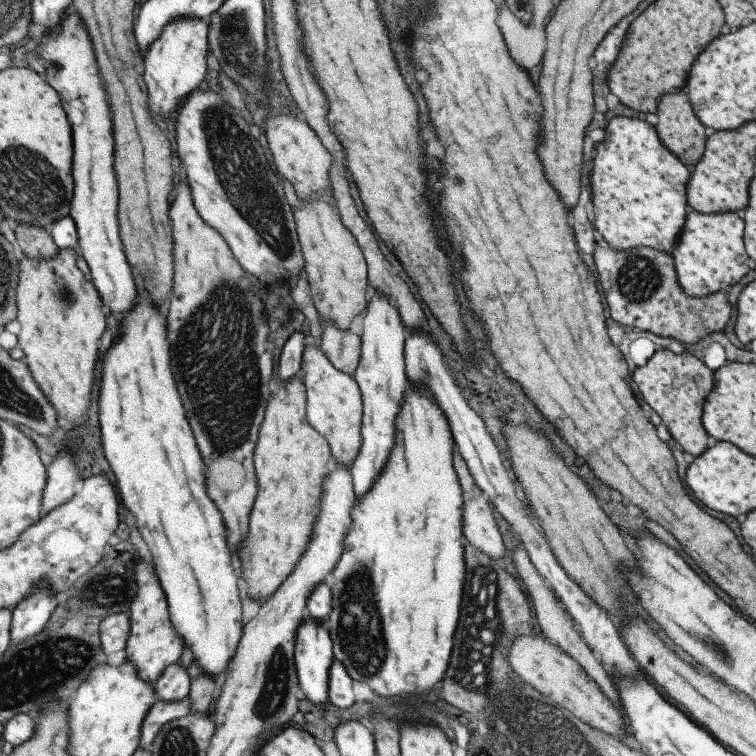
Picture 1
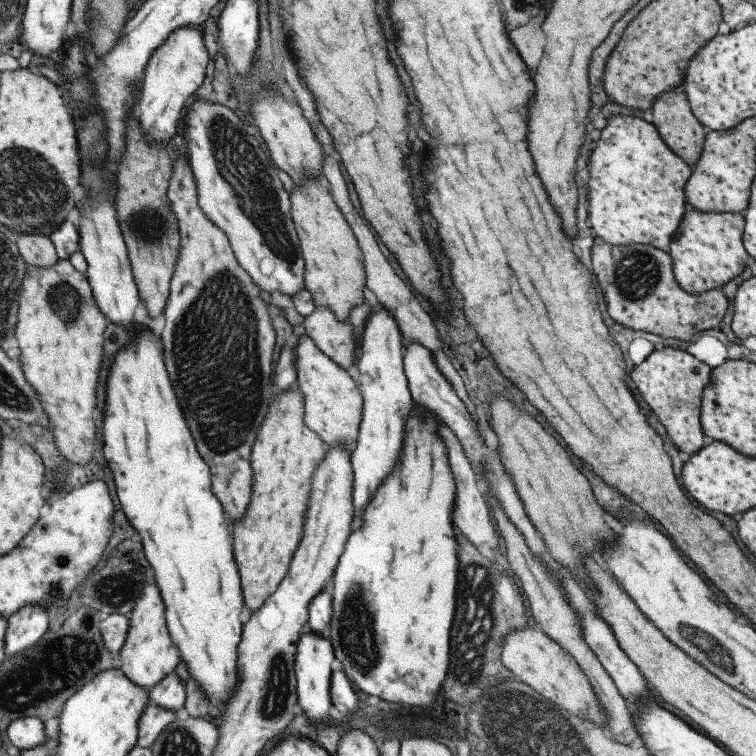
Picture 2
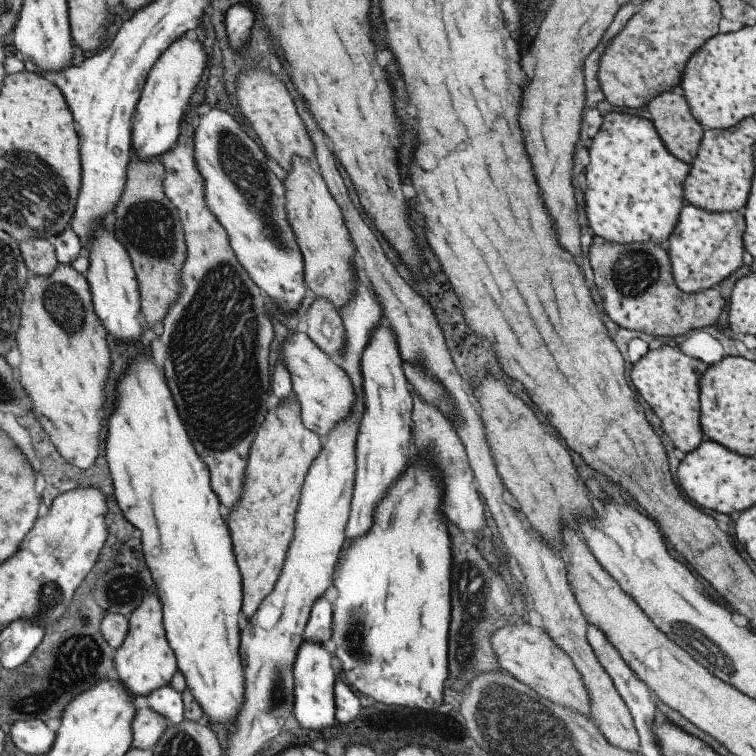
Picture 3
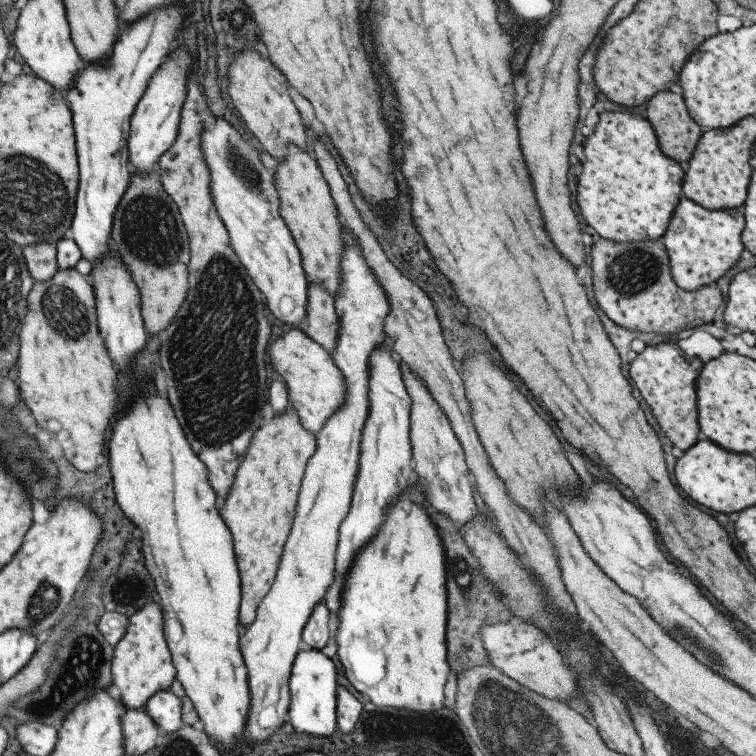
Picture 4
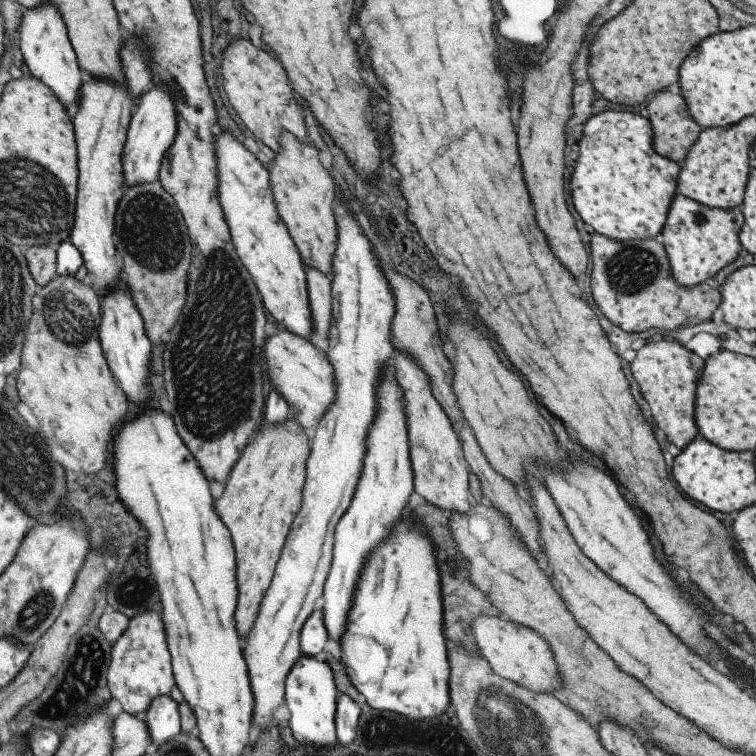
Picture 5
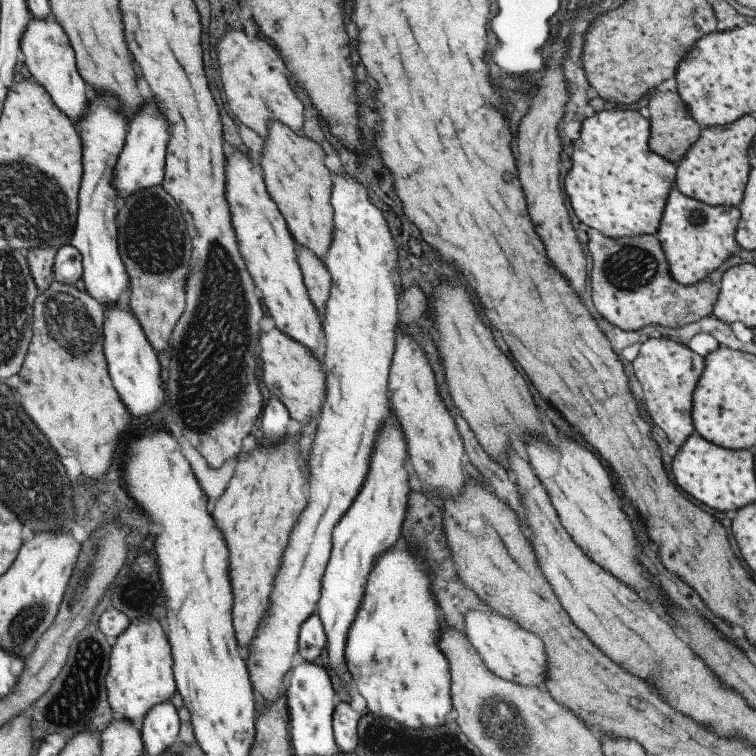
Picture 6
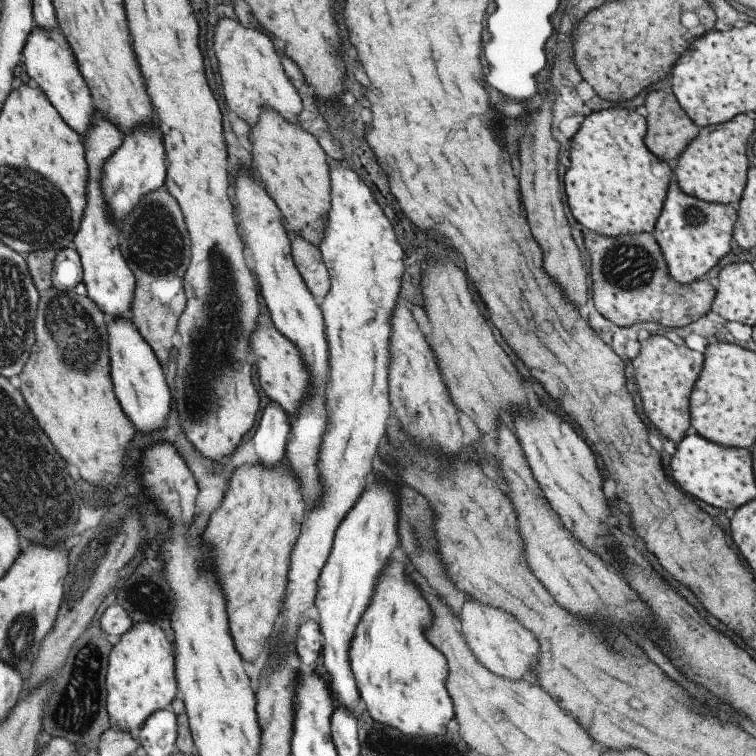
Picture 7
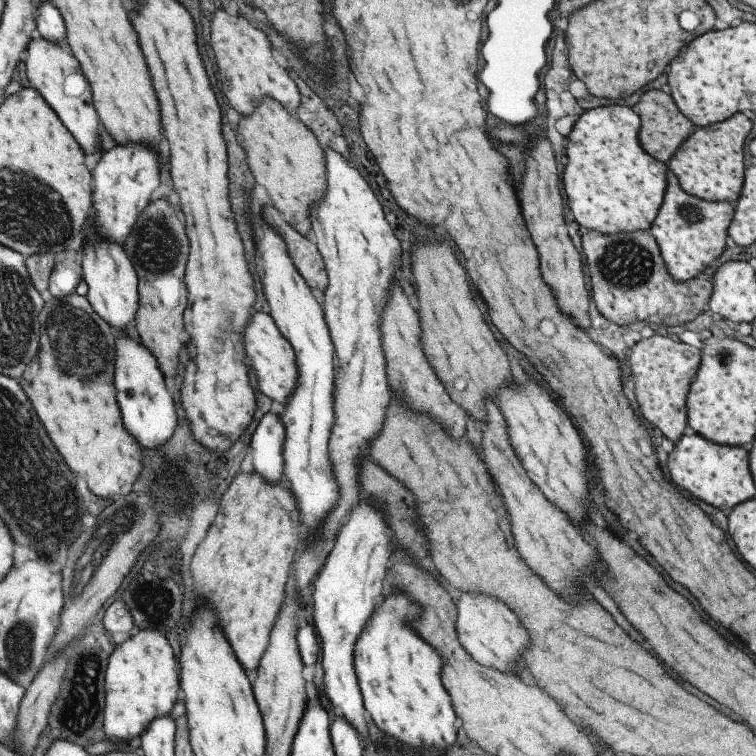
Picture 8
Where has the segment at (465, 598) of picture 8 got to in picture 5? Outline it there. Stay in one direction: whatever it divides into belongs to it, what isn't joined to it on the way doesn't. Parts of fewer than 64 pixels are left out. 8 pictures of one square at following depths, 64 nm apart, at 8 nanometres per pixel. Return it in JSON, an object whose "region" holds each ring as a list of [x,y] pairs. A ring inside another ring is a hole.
{"region":[[[475,617],[470,624],[472,635],[481,658],[491,670],[504,679],[530,690],[531,692],[555,692],[561,684],[555,660],[549,654],[547,642],[533,630],[501,617]]]}

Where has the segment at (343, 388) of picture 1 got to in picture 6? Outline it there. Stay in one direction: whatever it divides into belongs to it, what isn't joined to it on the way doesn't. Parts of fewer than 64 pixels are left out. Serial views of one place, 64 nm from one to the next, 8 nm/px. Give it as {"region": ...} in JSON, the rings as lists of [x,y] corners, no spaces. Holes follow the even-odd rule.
{"region":[[[273,327],[269,332],[261,333],[258,338],[259,358],[263,362],[263,384],[269,394],[280,400],[288,415],[305,426],[311,419],[317,419],[326,396],[326,378],[317,357],[301,343],[288,337]]]}

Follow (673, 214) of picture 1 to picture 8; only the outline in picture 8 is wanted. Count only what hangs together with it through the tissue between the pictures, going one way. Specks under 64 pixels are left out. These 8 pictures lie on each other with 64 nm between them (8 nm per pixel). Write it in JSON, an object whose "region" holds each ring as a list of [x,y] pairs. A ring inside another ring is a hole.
{"region":[[[605,105],[589,109],[581,114],[568,135],[565,165],[561,182],[567,198],[567,206],[573,220],[589,230],[603,234],[625,231],[647,231],[659,210],[666,187],[666,163],[647,154],[640,146],[638,132],[639,115],[627,106]]]}

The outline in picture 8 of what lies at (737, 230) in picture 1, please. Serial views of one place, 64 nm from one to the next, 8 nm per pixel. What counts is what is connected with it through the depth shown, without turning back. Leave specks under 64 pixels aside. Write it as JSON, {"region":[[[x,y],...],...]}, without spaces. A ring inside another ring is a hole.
{"region":[[[666,171],[666,187],[655,218],[648,228],[657,243],[666,271],[673,280],[684,283],[702,275],[711,262],[721,256],[725,248],[728,224],[734,213],[734,205],[728,202],[704,201],[683,192],[675,175]]]}

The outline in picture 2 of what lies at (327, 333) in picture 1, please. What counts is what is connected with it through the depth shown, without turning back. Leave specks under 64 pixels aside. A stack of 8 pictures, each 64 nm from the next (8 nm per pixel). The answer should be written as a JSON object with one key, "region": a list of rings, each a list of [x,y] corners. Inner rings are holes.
{"region":[[[315,307],[303,320],[302,333],[339,368],[352,372],[358,342],[347,322],[339,322],[330,310]]]}

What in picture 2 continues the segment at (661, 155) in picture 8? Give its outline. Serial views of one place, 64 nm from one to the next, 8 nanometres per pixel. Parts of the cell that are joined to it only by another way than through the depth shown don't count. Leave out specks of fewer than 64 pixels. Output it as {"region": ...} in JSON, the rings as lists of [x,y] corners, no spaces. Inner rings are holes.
{"region":[[[667,91],[659,95],[651,107],[651,124],[669,150],[692,168],[699,158],[704,143],[705,132],[702,124],[693,116],[686,96],[681,92]]]}

